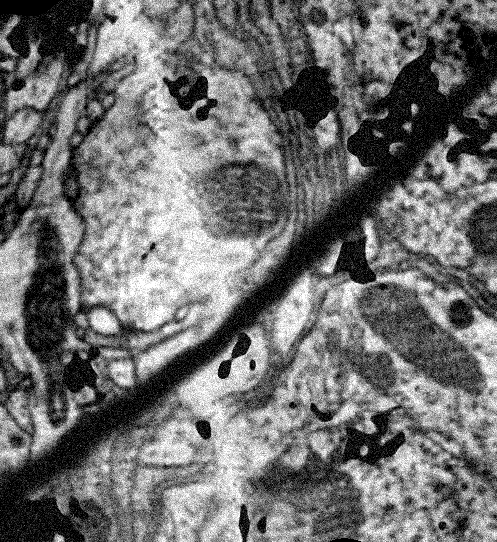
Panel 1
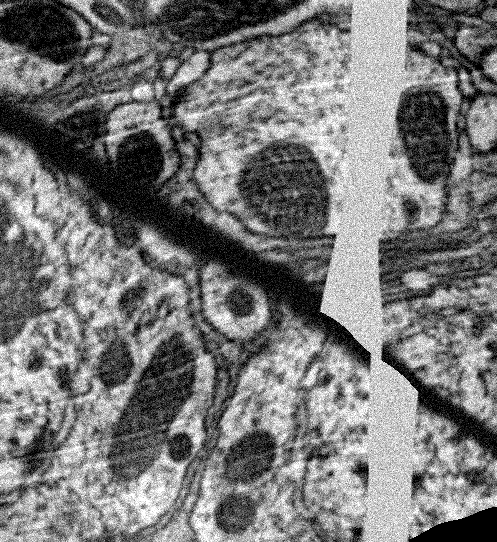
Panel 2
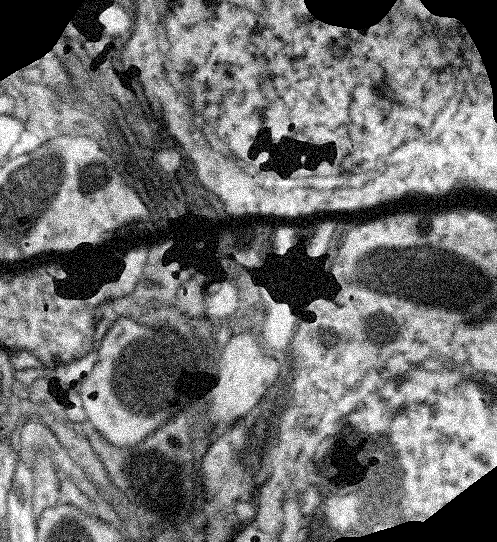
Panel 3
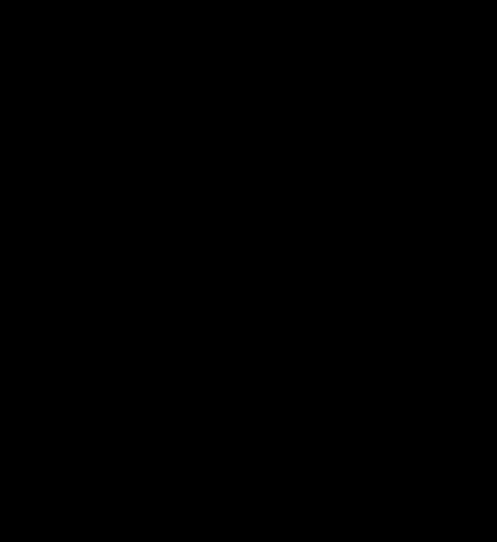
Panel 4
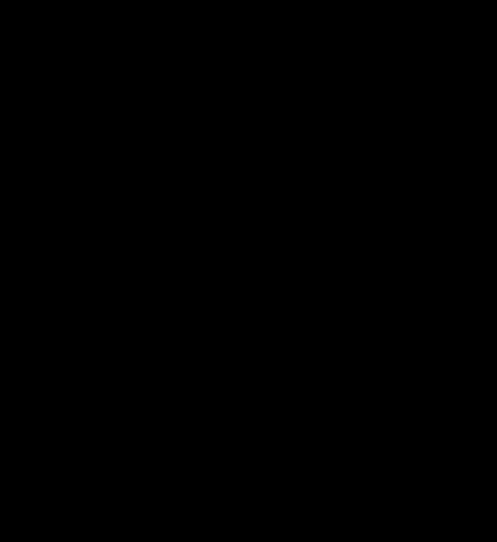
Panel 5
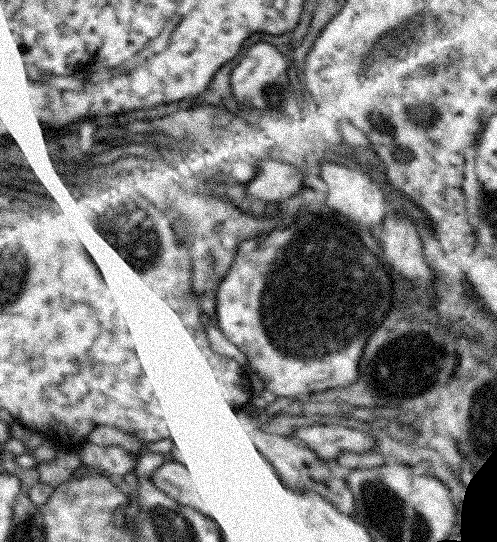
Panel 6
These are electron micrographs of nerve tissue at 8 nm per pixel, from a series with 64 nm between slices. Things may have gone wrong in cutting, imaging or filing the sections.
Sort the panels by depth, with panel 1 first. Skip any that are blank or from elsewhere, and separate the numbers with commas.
1, 2, 3, 6

